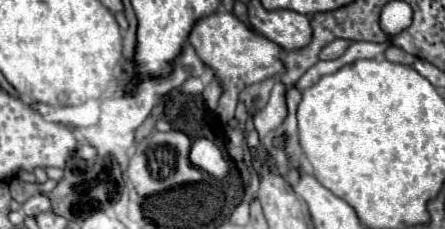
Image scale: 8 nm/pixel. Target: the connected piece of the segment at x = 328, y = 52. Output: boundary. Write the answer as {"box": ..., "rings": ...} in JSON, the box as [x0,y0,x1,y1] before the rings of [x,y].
{"box":[319,39,351,61],"rings":[[[335,39],[333,43],[329,43],[327,47],[321,49],[319,53],[319,59],[321,61],[331,61],[331,59],[337,59],[345,53],[345,49],[351,45],[351,41],[343,41],[343,39]]]}

